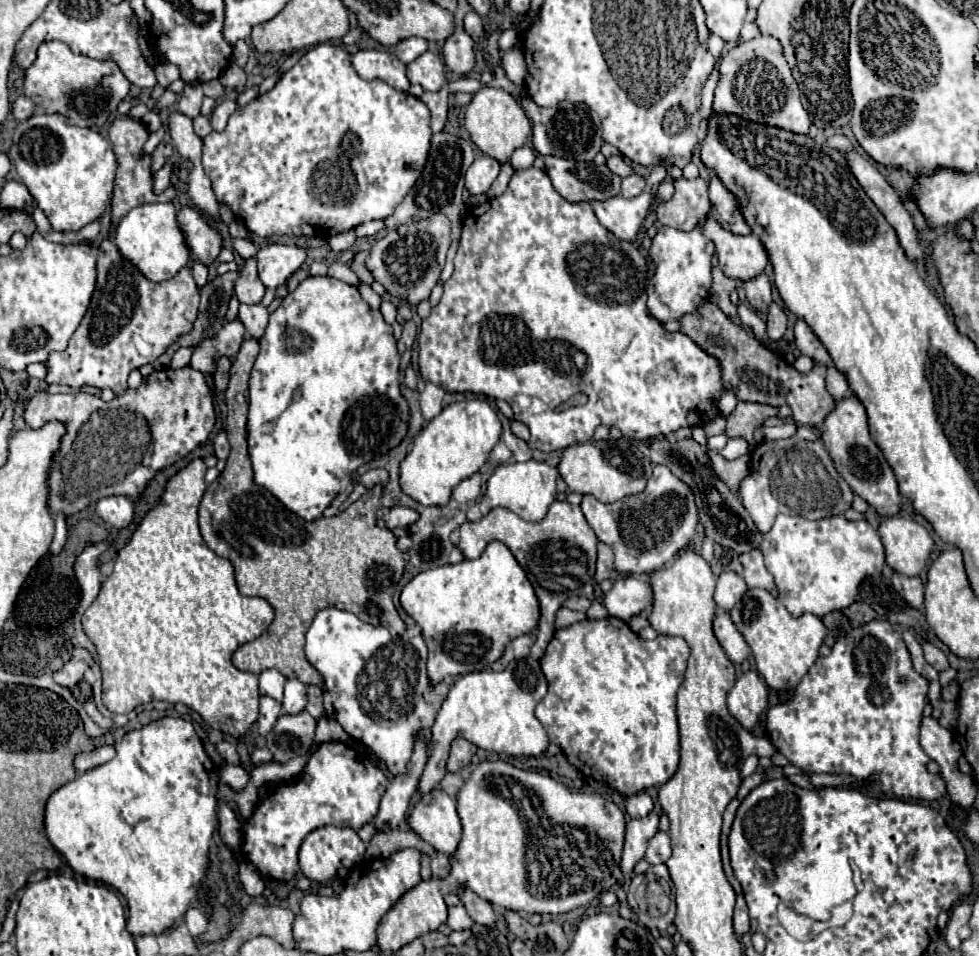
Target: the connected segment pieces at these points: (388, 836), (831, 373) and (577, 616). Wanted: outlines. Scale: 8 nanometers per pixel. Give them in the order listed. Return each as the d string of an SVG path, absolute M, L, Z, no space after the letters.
M390 830L390 832L380 832L378 836L374 836L370 840L366 856L368 858L388 858L392 852L396 852L400 848L418 848L420 852L424 852L428 856L434 854L434 848L428 846L428 842L424 842L416 832Z
M828 368L828 376L826 376L826 390L832 394L832 398L834 398L834 400L846 398L846 396L848 396L848 392L850 392L846 378L844 378L836 368Z
M560 608L558 610L558 614L556 614L556 628L566 628L566 626L570 626L570 624L576 624L576 622L582 622L582 620L586 620L586 614L584 612L570 612L568 608Z

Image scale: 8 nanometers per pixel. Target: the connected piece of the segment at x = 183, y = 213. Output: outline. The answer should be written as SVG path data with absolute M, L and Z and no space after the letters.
M184 206L178 212L178 222L186 234L186 242L192 250L192 258L204 264L212 264L222 250L222 234L214 228L204 214L194 206Z

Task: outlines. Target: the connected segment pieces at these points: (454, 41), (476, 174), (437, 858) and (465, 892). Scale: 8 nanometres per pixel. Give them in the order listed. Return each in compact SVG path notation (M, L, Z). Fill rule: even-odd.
M456 28L456 32L442 46L442 58L452 72L462 76L470 74L476 66L474 40L468 38L468 34L462 28Z
M480 156L466 172L466 188L470 194L486 194L500 172L500 164L494 158Z
M436 852L436 854L432 856L432 874L442 880L442 878L448 876L448 870L450 870L450 858L448 858L446 854Z
M460 888L458 892L458 898L462 900L468 916L476 922L476 924L482 924L482 926L496 926L498 922L498 916L492 908L492 904L484 898L480 898L476 892L468 890L468 888Z

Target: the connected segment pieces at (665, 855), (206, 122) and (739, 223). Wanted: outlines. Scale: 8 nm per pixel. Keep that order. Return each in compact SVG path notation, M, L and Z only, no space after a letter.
M658 832L650 842L648 842L648 850L646 850L646 860L648 864L664 864L672 854L672 846L670 846L670 838L666 832Z
M196 116L196 118L194 118L194 132L196 132L200 138L206 138L206 136L212 132L210 118L206 118L206 116Z
M712 176L710 180L710 212L708 216L714 218L716 222L720 222L720 226L724 226L724 230L732 232L732 234L740 234L740 236L748 236L750 228L746 226L738 206L736 206L736 198L722 186L722 182Z

